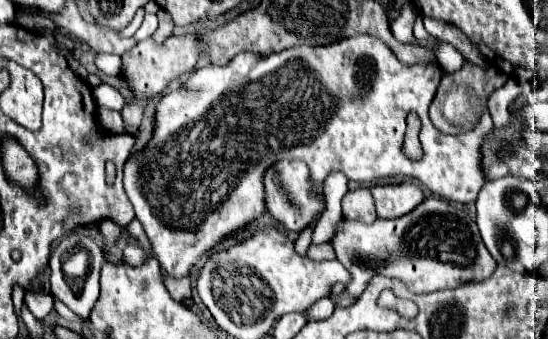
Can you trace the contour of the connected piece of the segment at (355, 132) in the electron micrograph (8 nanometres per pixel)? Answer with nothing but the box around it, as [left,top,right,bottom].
[124,35,492,277]

